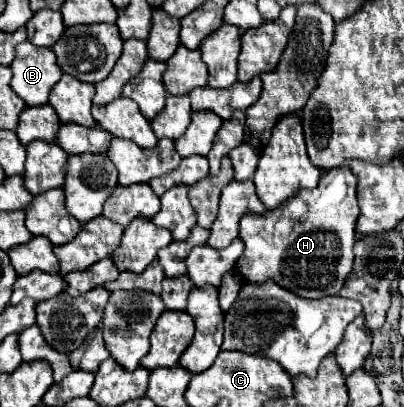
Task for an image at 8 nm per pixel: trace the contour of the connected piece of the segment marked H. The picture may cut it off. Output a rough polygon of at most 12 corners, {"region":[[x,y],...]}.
{"region":[[344,165],[240,219],[242,283],[338,295],[360,215]]}

